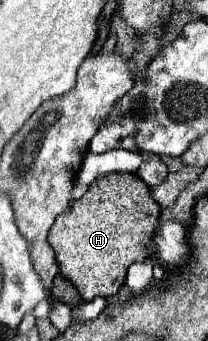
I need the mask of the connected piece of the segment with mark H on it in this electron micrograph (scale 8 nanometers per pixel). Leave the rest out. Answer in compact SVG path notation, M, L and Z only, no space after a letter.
M137 175L99 177L81 199L73 201L71 211L61 213L51 227L49 241L55 249L61 275L79 289L85 301L115 295L125 283L129 265L147 259L147 245L159 215L161 207L151 197L149 185Z

